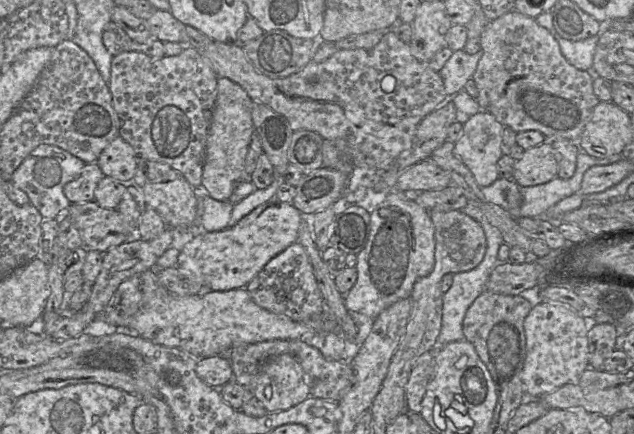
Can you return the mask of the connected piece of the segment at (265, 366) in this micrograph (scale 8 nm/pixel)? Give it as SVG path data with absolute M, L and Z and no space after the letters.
M281 354L264 361L252 387L267 412L287 410L310 396L299 361L292 354Z

